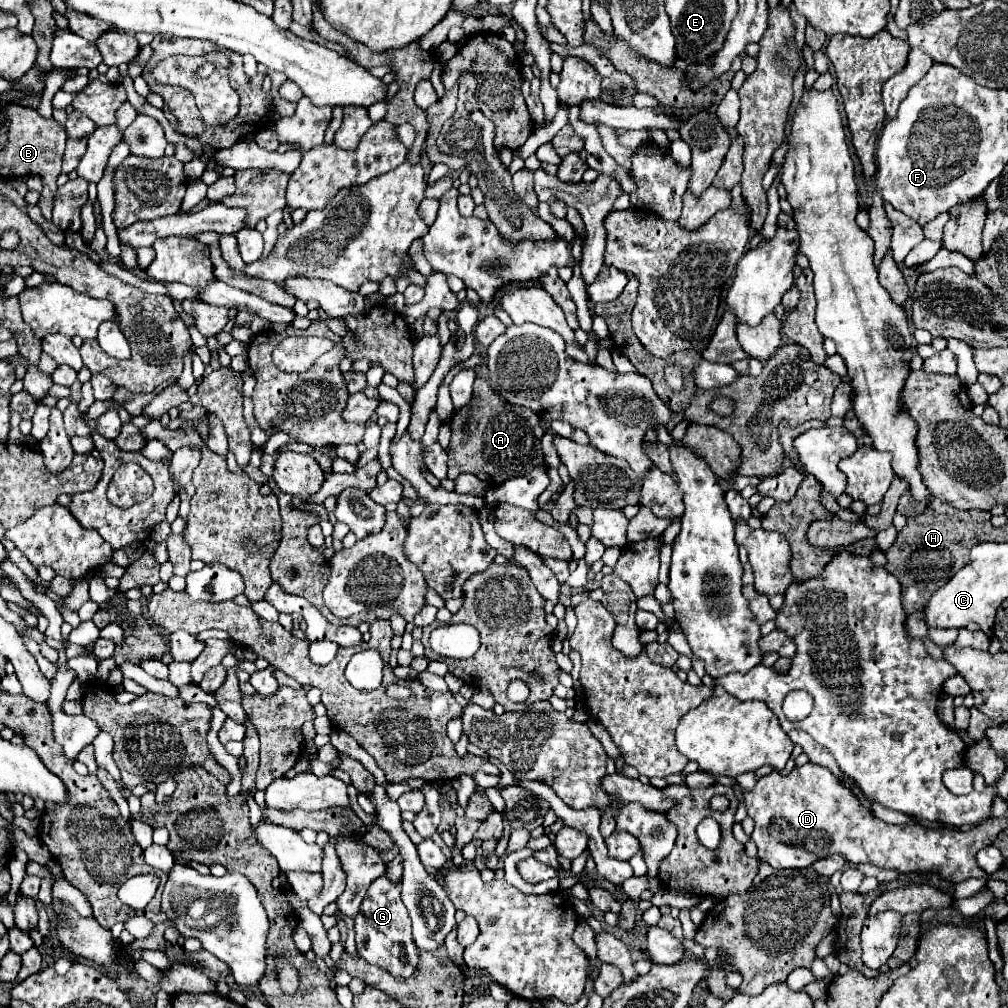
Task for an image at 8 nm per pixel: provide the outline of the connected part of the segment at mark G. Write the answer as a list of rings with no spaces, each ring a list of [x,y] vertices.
[[[388,878],[374,880],[368,888],[368,896],[360,906],[360,914],[354,918],[354,923],[356,946],[364,960],[400,978],[408,978],[416,970],[418,948],[412,940],[410,918],[406,906],[400,900],[398,884],[392,884]]]

